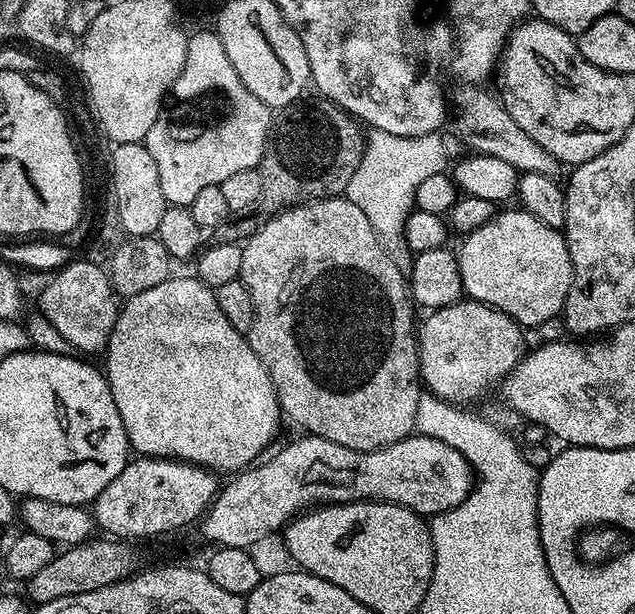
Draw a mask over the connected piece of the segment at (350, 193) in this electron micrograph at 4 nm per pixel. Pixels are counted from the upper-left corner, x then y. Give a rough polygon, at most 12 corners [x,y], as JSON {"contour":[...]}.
{"contour":[[371,131],[344,193],[403,274],[406,219],[447,167],[441,131]]}

